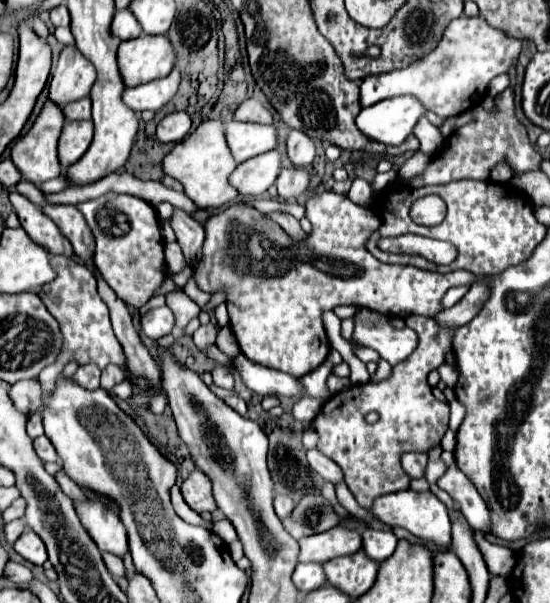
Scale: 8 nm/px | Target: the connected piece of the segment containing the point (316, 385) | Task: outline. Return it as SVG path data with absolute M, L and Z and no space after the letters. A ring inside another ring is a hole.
M325 361L317 369L313 369L311 373L307 373L307 375L301 377L301 381L303 381L309 397L327 395L327 377L331 373L331 367L333 367L333 363L331 361Z

